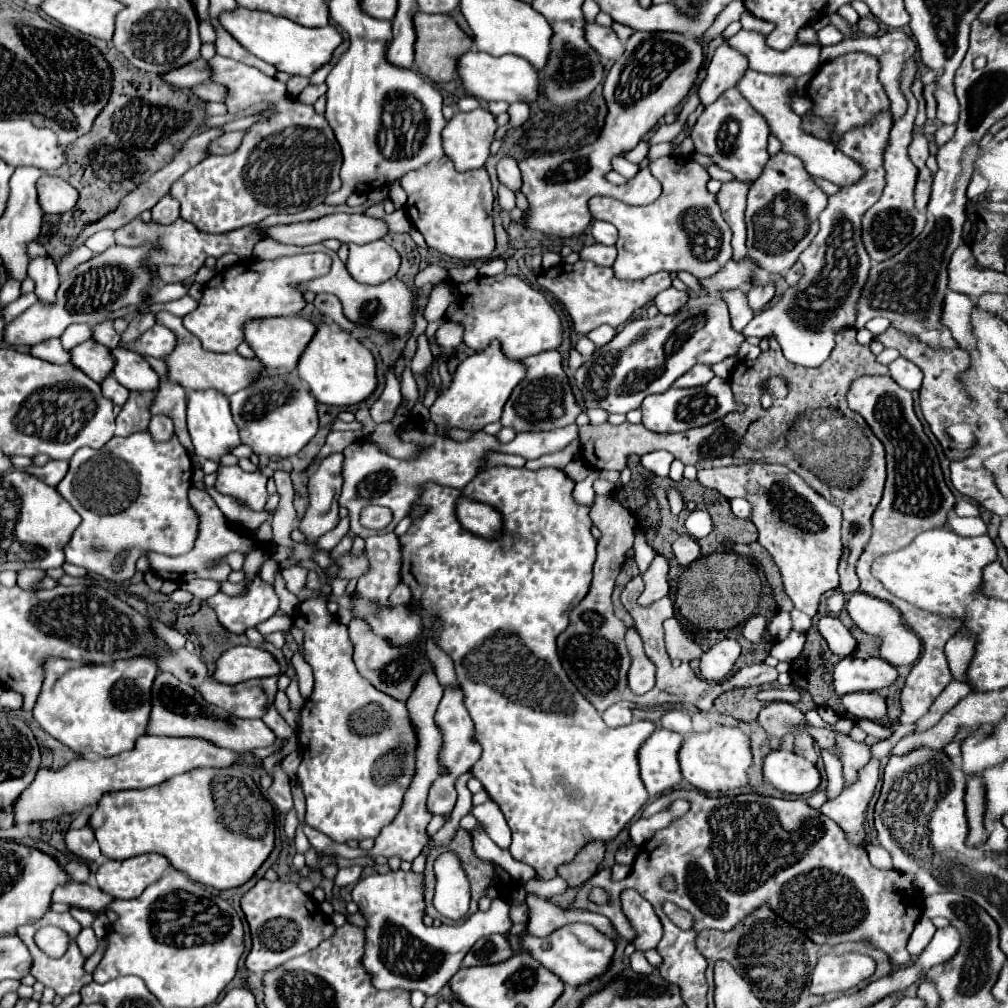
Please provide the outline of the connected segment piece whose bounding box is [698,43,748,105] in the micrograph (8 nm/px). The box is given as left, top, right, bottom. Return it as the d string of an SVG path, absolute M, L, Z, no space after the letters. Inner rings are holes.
M722 43L714 51L714 57L708 63L708 75L698 91L700 101L704 105L714 103L726 89L732 89L738 85L746 69L748 69L748 59L736 49L732 49L730 45Z

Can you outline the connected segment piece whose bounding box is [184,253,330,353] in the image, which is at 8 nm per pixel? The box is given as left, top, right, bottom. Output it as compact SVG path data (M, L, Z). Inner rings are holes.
M308 253L308 255L280 257L280 259L274 259L274 261L246 261L246 263L238 263L234 267L230 267L230 269L220 271L218 275L214 275L214 279L210 279L206 283L198 307L184 317L184 327L202 341L204 349L214 351L214 353L232 353L244 341L244 323L246 321L264 319L264 317L296 315L306 305L306 301L304 301L302 293L294 287L294 283L316 279L316 277L328 273L328 267L330 267L330 257L326 253Z

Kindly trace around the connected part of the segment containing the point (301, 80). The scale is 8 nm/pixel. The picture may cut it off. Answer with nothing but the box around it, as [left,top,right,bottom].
[286,76,310,98]

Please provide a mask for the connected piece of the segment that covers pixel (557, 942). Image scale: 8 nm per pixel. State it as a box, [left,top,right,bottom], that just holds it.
[522,923,616,989]

